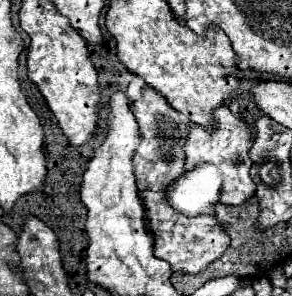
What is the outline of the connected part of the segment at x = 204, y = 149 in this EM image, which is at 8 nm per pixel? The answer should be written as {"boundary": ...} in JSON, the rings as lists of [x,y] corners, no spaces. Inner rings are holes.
{"boundary":[[[228,105],[216,107],[212,111],[212,123],[214,123],[214,133],[204,129],[204,127],[198,127],[194,123],[188,125],[188,137],[184,143],[184,157],[186,157],[184,167],[186,167],[186,171],[190,171],[198,163],[214,163],[218,167],[222,179],[224,179],[222,193],[220,193],[218,201],[224,205],[240,205],[248,197],[252,197],[256,191],[256,183],[250,177],[252,161],[248,157],[248,151],[252,147],[254,127],[244,117],[236,117]]]}

